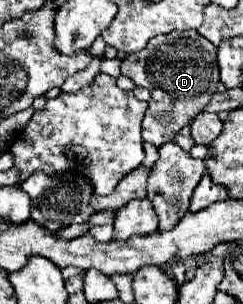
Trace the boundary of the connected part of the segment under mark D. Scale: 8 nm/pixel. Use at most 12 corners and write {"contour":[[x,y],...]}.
{"contour":[[198,32],[156,36],[120,68],[152,92],[142,138],[174,140],[220,82]]}

